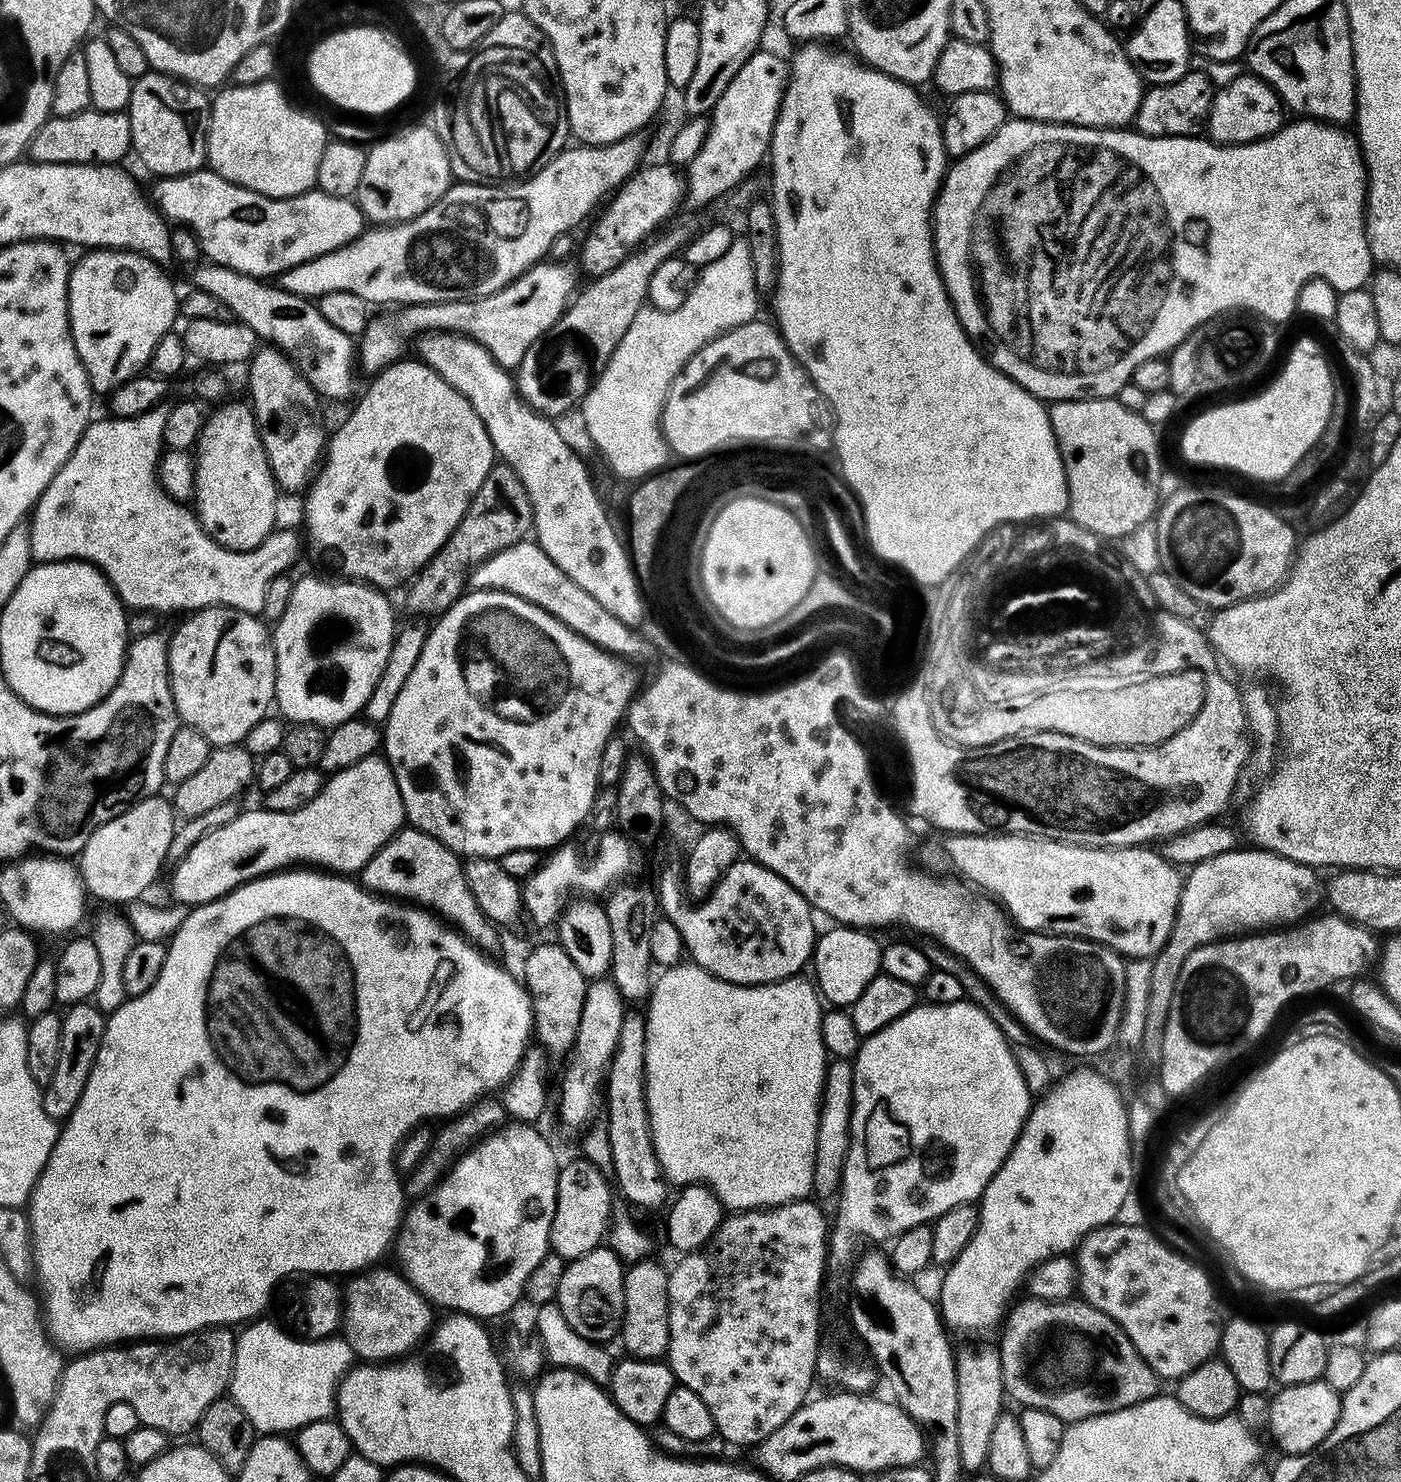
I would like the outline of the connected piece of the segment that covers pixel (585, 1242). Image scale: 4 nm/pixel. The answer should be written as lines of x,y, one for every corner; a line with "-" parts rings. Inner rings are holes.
577,1158
569,1164
561,1163
559,1169
556,1209
550,1230
550,1248
567,1262
582,1258
582,1254
590,1254
590,1250
605,1243
614,1215
614,1188
609,1181
609,1185
604,1181
604,1176
600,1173
603,1171
586,1159

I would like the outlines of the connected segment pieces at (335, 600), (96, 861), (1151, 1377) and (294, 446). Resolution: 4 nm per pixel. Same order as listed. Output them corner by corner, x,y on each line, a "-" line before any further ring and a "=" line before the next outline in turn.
304,576
292,585
290,606
274,624
276,649
276,699
279,715
292,724
335,726
359,717
378,678
386,670
392,643
398,631
392,604
379,588
351,578
327,580
324,576
=
157,794
137,800
110,822
93,829
86,846
78,853
78,867
87,895
109,900
112,906
139,901
143,897
140,895
155,882
160,867
165,866
177,825
173,801
=
1076,1298
1027,1299
1021,1299
1007,1315
1002,1328
1004,1337
1001,1338
1000,1344
998,1343
1004,1391
1011,1399
1013,1396
1020,1406
1046,1410
1062,1421
1075,1422
1107,1412
1117,1412
1161,1395
1160,1377
1145,1362
1142,1354
1138,1354
1134,1342
1122,1330
1122,1326
1114,1322
1114,1318
1102,1314
1102,1310
1098,1310
1093,1304
1081,1302
=
271,346
257,347
256,353
246,365
248,371
248,388
250,390
250,407
259,426
260,440
266,450
267,460
271,464
277,487
290,492
301,492
315,479
319,464
323,461
328,436
322,426
318,412
319,395
307,378
296,369
296,364
284,352

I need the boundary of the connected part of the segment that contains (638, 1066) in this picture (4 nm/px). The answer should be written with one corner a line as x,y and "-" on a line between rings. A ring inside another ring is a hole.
625,1011
622,1018
622,1030
618,1034
618,1046
612,1053
612,1059
606,1068
606,1084
612,1087
612,1092
603,1093
602,1100
608,1103
608,1145
612,1155
610,1171
616,1175
614,1179
615,1187
632,1204
637,1204
640,1208
660,1208
665,1207
669,1199
668,1191
670,1185
664,1178
664,1172
660,1169
660,1163
656,1157
656,1151
652,1146
652,1135
648,1126
648,1111
644,1098
644,1047
646,1046
646,1034
644,1033
645,1015
643,1013

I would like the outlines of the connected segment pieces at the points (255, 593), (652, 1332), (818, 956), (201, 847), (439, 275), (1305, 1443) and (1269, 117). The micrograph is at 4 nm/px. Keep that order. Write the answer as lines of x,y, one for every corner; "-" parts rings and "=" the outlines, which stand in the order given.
163,400
155,405
154,408
149,410
146,414
138,414
134,418
107,418
108,420
99,420
99,418
93,419
87,430
82,434
82,438
78,442
78,446
72,453
70,454
70,458
66,461
64,465
58,470
58,474
54,474
54,478
50,482
50,486
46,486
46,490
42,493
42,495
38,498
38,502
36,503
35,508
32,509
30,513
30,527
32,529
32,533
30,534
30,542
32,543
32,559
36,562
55,562
57,560
83,560
86,564
92,564
95,568
99,568
101,572
104,573
104,577
108,579
108,583
112,585
113,590
116,591
116,596
119,600
124,604
125,609
135,610
135,611
152,611
157,614
164,614
164,612
180,612
179,614
191,614
202,608
215,608
217,606
222,608
237,608
239,612
250,612
253,614
262,613
262,602
266,602
266,586
270,586
270,582
274,577
279,576
281,574
287,573
289,571
288,567
291,566
292,563
295,562
296,559
300,556
300,540
302,544
302,536
295,532
292,528
283,528
283,526
277,527
273,530
269,535
267,540
264,541
263,544
260,545
259,548
252,548
248,552
235,552
234,550
230,550
229,548
224,548
220,544
215,544
213,540
208,537
206,534
206,530
202,525
200,525
199,519
191,511
188,512
183,503
178,500
172,500
166,494
166,490
162,485
160,485
160,457
162,453
165,451
166,445
164,443
164,431
166,430
166,418
170,414
170,410
172,409
173,403
168,400
=
656,1258
635,1261
625,1271
624,1289
626,1290
626,1310
624,1311
624,1325
620,1328
619,1339
624,1340
624,1348
629,1357
638,1360
660,1360
668,1351
670,1342
670,1306
668,1305
668,1273
667,1267
656,1261
=
832,926
828,933
821,935
812,953
811,967
816,967
814,983
819,995
832,1006
851,1006
853,1002
870,986
876,976
881,975
881,941
876,941
871,931
847,926
=
379,755
367,756
362,762
358,762
349,768
343,768
340,772
331,773
331,776
325,781
324,787
315,796
305,808
299,808
293,812
270,812
261,810
261,812
244,812
241,811
234,817
232,822
225,825
218,826
212,832
208,832
201,837
199,842
189,850
180,862
172,868
172,888
176,891
175,899
185,906
195,906
198,904
209,904
211,900
218,900
227,892
233,892
235,888
239,888
241,884
255,880
261,876
269,875
277,870
288,870
293,866
319,866
324,870
331,870
336,874
356,874
363,869
364,865
371,860
372,856
378,851
383,844
388,843
397,832
405,827
406,817
404,815
404,803
402,802
402,794
398,790
398,782
394,778
392,768
387,760
381,758
=
637,134
613,144
565,147
563,152
552,157
548,163
540,165
527,180
517,180
515,184
493,186
453,183
446,194
442,194
442,198
438,198
438,202
430,206
430,210
404,220
401,224
369,227
349,244
342,244
333,252
323,252
321,256
312,256
301,264
286,269
278,279
279,287
290,294
309,298
346,290
350,294
358,294
358,298
362,298
370,306
431,304
434,298
447,297
447,292
467,294
469,297
492,295
512,280
518,279
528,268
543,261
548,256
551,243
559,235
575,229
575,224
582,223
588,215
591,217
601,207
605,197
641,167
640,159
645,159
646,156
646,140
642,137
643,135
=
1322,1378
1314,1382
1289,1384
1270,1400
1270,1414
1266,1426
1272,1430
1281,1453
1301,1456
1303,1452
1315,1452
1319,1444
1334,1430
1340,1417
1341,1393
1336,1392
=
1243,74
1234,78
1228,85
1215,89
1212,109
1206,121
1206,136
1214,144
1252,144
1255,140
1265,140
1268,136
1274,135
1285,123
1286,109
1278,94
1262,78

